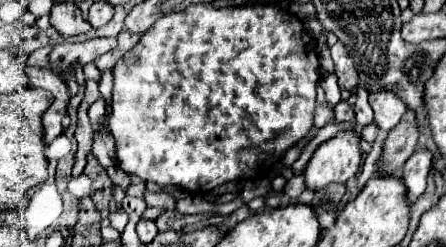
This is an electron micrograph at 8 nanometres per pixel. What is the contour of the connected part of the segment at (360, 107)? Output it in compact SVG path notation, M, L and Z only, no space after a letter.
M358 87L356 89L356 103L354 103L354 113L356 113L356 127L362 129L372 123L372 109L368 105L368 91Z

